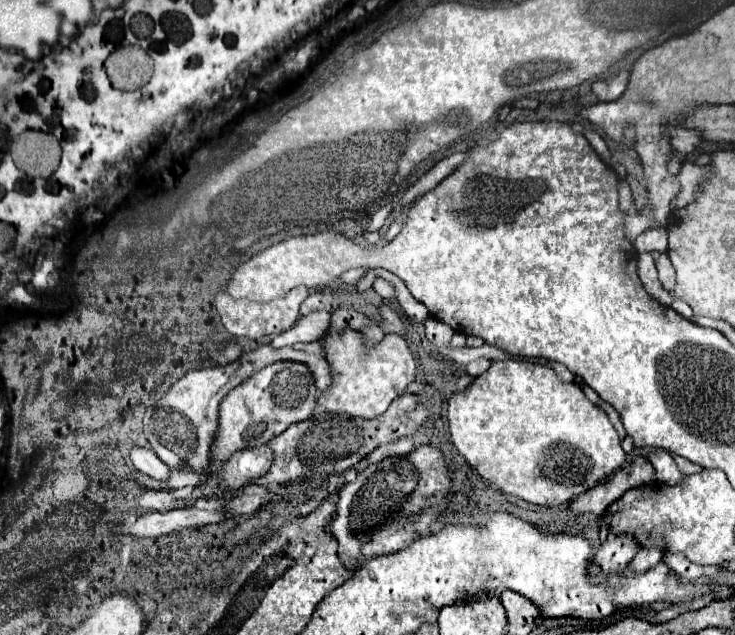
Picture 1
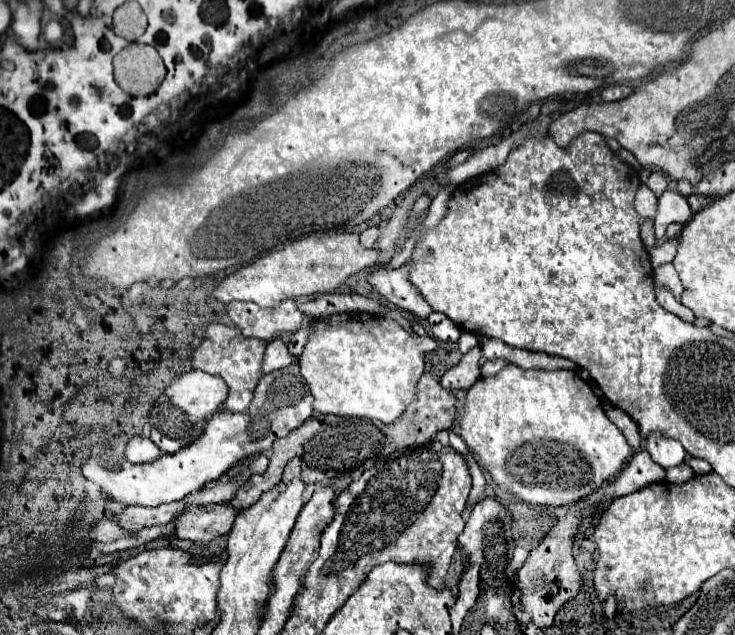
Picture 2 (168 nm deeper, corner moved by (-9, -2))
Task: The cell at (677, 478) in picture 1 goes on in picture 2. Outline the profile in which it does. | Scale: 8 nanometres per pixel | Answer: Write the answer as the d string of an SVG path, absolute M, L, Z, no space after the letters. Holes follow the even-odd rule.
M651 432L651 436L647 436L647 452L651 454L651 458L663 466L665 470L671 466L677 466L685 460L685 448L671 438L665 438L661 432Z

